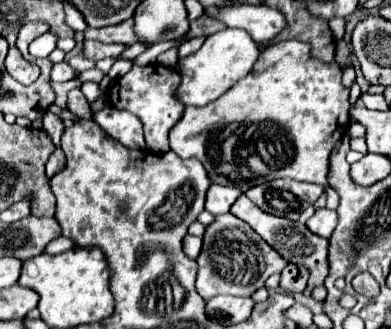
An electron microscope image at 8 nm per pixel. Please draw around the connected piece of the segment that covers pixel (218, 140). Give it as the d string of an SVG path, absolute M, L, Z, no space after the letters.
M298 40L276 42L262 50L250 74L234 84L224 96L202 108L186 108L182 120L170 132L170 148L180 158L198 158L212 182L230 184L242 192L274 178L328 186L330 152L350 124L348 94L350 90L342 86L342 70L334 62L326 64L314 58L310 54L310 44Z

